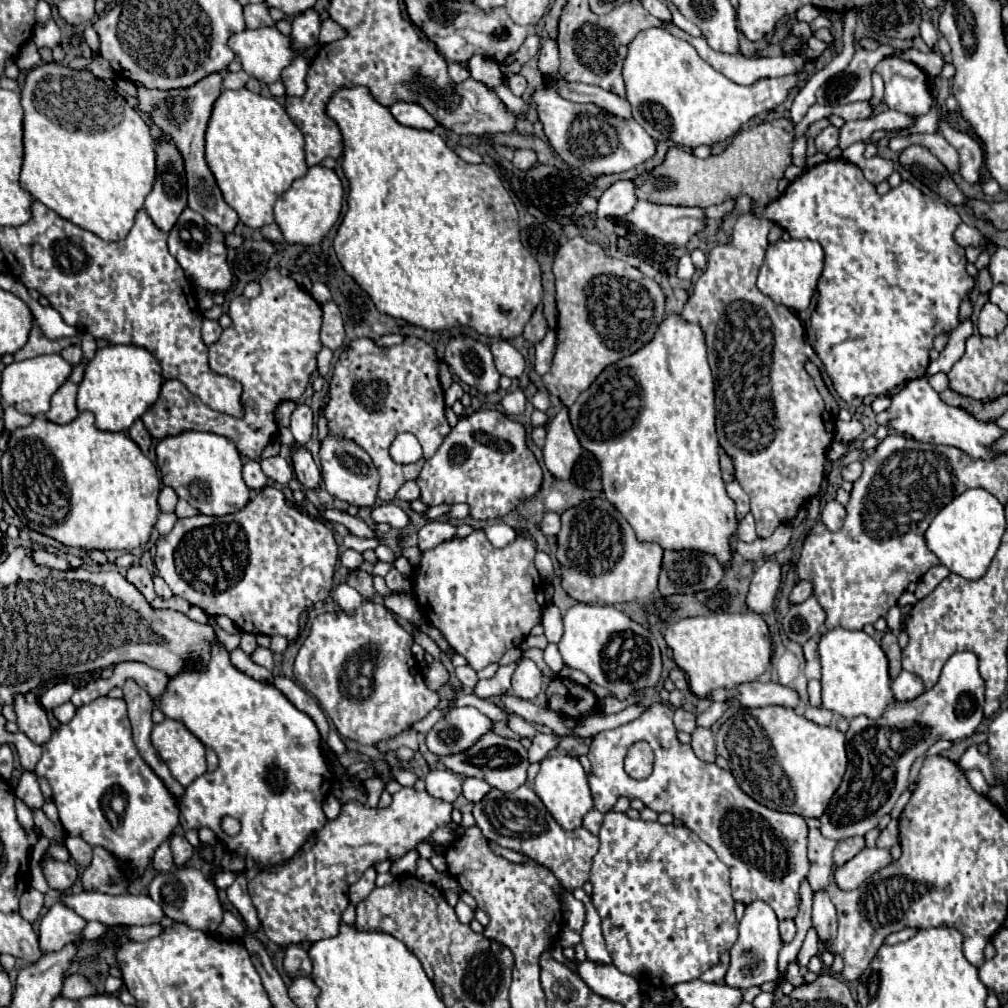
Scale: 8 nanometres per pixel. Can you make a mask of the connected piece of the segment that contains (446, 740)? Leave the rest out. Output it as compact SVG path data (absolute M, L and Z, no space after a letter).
M456 707L428 731L426 745L438 757L464 753L492 729L494 721L476 707Z

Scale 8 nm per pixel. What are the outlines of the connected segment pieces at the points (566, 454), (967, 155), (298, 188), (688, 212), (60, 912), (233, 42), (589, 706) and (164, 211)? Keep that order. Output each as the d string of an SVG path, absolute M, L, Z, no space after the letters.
M562 407L560 413L546 425L544 443L544 465L556 479L568 479L576 459L582 453L582 445L568 421L568 409Z
M946 119L938 121L940 125L940 133L944 135L944 139L958 149L960 153L960 175L968 181L968 183L978 183L980 181L980 167L984 161L984 149L982 143L962 131L956 131L954 127L948 125Z
M314 165L302 179L296 179L292 187L276 201L274 217L278 227L284 233L286 243L314 245L320 243L322 237L332 229L338 221L344 201L344 187L334 169L326 169L324 165Z
M636 201L634 209L626 215L626 219L642 229L650 237L658 237L664 243L684 247L694 233L698 233L704 227L704 213L700 207L672 207L672 205L656 205L650 201Z
M56 903L50 907L50 911L40 921L40 935L38 943L42 953L60 951L66 943L76 941L80 937L80 931L84 929L86 921L78 917L72 909L68 909L62 903Z
M274 25L272 27L260 27L260 29L246 29L246 31L238 33L238 35L232 35L230 41L228 41L228 45L240 57L242 69L250 77L256 77L258 81L264 81L266 85L278 81L280 79L280 71L284 67L288 67L294 57L302 55L302 57L310 57L312 59L316 55L316 47L308 47L304 51L296 51L292 47L292 37L282 35Z
M558 677L558 679L550 681L548 705L562 715L582 719L584 715L594 713L596 697L586 687L574 683L570 679Z
M162 139L156 145L156 183L144 203L154 225L168 233L186 209L186 175L176 147Z

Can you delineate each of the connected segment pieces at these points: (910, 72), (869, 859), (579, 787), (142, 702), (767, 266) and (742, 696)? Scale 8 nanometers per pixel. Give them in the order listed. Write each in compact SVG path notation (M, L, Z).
M886 57L878 63L876 71L884 79L884 103L890 109L914 117L932 109L934 97L930 93L928 75L918 65L898 57Z
M864 847L856 857L852 857L846 865L842 865L834 871L834 879L840 889L850 891L850 889L860 887L870 875L878 873L880 869L884 869L892 861L894 859L888 849Z
M566 753L546 757L540 761L540 771L534 779L534 791L542 799L546 809L552 813L556 823L566 831L582 827L584 815L594 809L594 801L592 801L590 787L588 787L588 777L586 777L580 761Z
M128 679L122 687L124 691L124 701L128 705L128 717L132 723L132 733L134 733L134 743L142 755L142 759L154 769L154 773L166 783L166 787L180 799L180 795L184 793L184 787L172 779L168 767L164 765L164 761L158 757L158 753L154 751L152 743L150 743L150 733L152 733L152 709L154 709L154 701L150 699L150 695L138 687L136 681Z
M780 239L778 243L768 247L756 285L774 303L782 303L788 309L802 311L802 309L808 309L808 305L812 301L818 277L822 273L822 265L824 265L824 249L818 241L810 241L810 239L784 241L784 239Z
M752 681L742 683L736 689L728 691L730 701L738 701L744 707L768 707L768 705L780 705L794 709L800 703L798 691L784 687L774 681Z

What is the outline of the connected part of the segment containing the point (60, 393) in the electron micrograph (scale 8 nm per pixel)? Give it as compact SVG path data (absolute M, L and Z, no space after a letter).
M70 379L54 393L52 397L52 407L46 413L46 419L52 423L70 423L78 417L78 409L76 409L76 391L78 385L74 385Z

